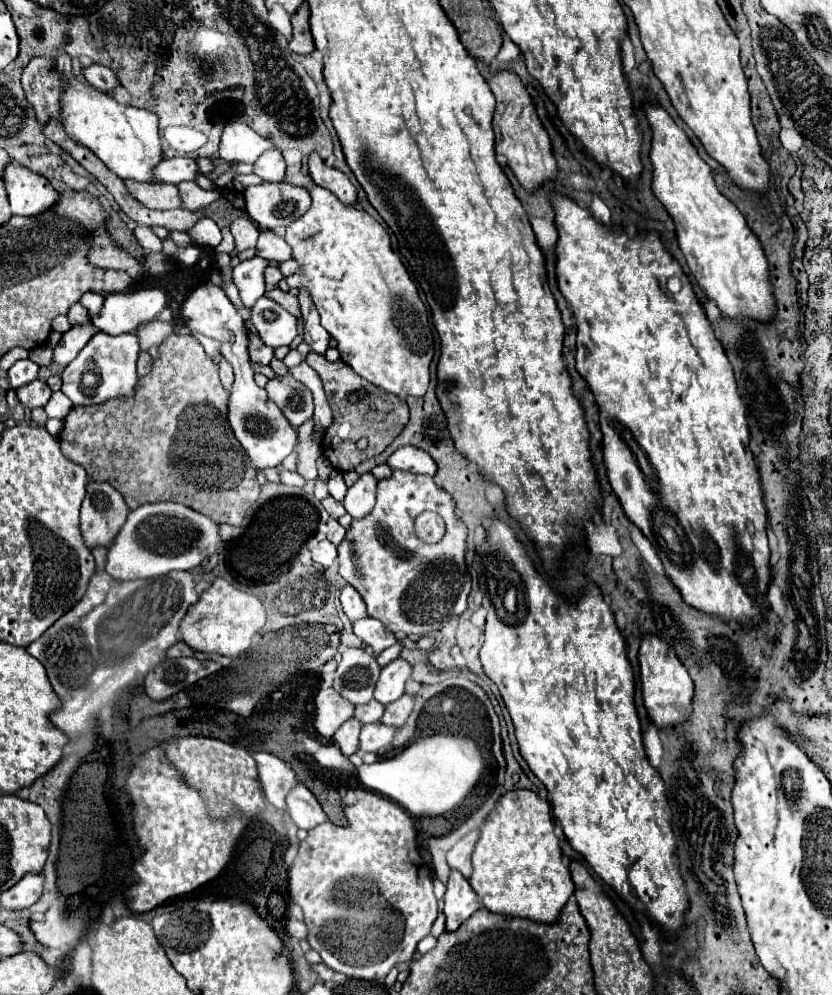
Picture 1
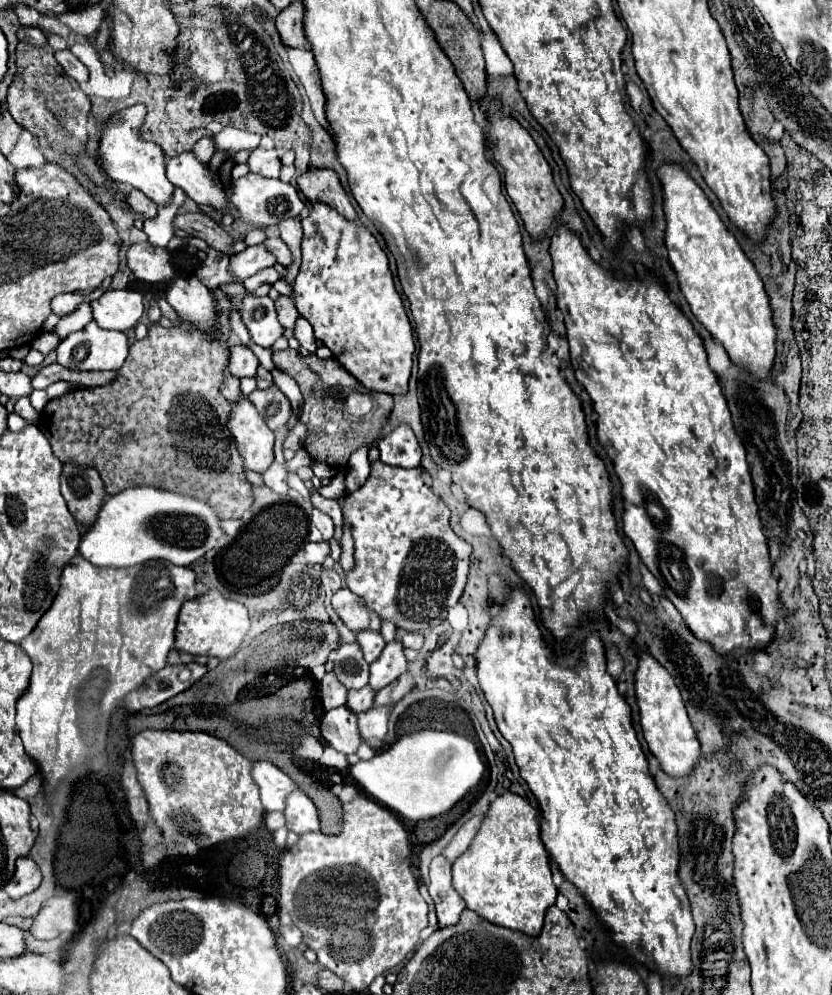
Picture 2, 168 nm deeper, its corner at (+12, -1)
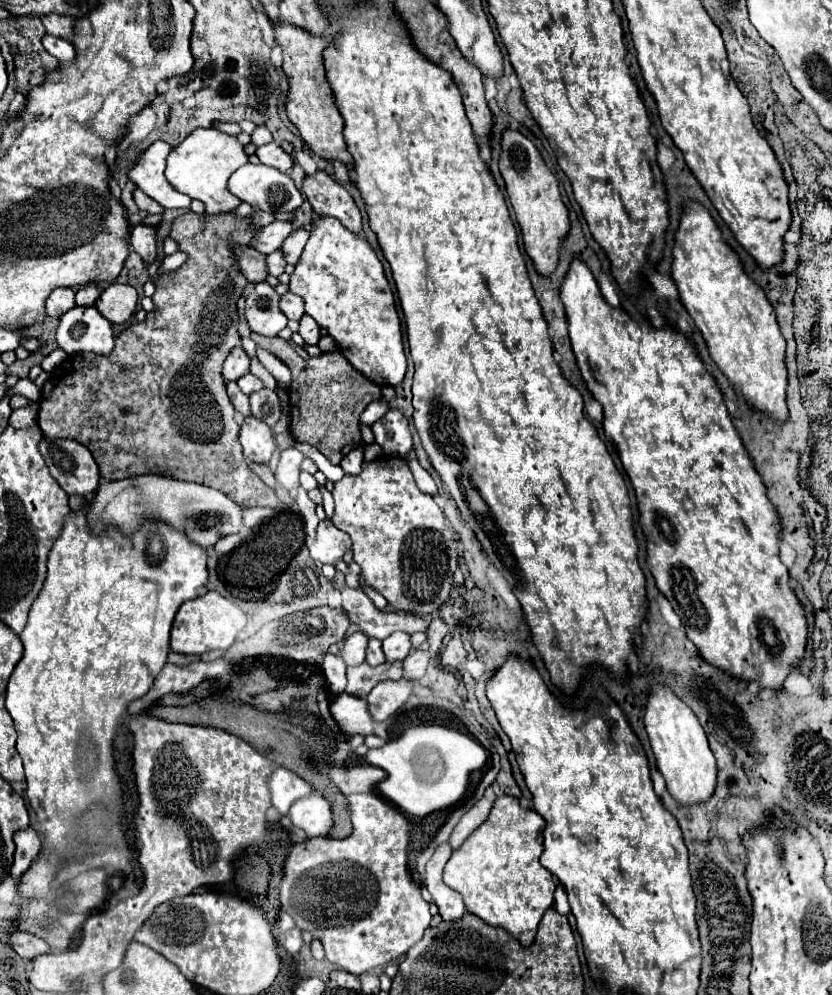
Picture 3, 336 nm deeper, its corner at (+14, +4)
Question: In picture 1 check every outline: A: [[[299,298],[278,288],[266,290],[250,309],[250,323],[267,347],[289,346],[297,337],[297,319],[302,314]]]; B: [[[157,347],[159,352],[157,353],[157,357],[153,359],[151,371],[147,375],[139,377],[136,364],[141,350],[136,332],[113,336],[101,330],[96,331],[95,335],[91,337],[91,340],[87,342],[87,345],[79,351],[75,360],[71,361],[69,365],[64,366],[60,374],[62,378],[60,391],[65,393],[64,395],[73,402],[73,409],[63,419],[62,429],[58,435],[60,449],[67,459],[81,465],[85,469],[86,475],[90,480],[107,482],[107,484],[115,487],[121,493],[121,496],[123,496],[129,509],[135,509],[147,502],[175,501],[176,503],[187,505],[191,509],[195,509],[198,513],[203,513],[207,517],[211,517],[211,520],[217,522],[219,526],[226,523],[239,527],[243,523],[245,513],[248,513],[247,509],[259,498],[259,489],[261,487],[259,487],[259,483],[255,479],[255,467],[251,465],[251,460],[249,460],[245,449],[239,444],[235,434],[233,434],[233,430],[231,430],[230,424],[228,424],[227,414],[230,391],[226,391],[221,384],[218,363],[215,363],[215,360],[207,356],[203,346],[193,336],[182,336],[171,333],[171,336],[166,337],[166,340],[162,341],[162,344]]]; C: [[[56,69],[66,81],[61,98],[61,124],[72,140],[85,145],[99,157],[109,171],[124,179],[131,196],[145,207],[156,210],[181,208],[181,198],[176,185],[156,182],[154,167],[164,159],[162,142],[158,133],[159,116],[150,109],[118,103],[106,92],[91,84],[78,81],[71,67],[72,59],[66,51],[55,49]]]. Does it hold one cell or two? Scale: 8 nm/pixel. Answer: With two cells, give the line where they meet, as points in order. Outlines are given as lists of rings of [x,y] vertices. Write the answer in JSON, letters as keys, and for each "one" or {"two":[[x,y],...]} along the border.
{"A":{"two":[[263,294],[276,300],[297,318]]},"B":{"two":[[140,377],[130,396],[114,397],[94,405],[73,406]]},"C":{"two":[[125,181],[133,179],[141,182],[155,182]]}}

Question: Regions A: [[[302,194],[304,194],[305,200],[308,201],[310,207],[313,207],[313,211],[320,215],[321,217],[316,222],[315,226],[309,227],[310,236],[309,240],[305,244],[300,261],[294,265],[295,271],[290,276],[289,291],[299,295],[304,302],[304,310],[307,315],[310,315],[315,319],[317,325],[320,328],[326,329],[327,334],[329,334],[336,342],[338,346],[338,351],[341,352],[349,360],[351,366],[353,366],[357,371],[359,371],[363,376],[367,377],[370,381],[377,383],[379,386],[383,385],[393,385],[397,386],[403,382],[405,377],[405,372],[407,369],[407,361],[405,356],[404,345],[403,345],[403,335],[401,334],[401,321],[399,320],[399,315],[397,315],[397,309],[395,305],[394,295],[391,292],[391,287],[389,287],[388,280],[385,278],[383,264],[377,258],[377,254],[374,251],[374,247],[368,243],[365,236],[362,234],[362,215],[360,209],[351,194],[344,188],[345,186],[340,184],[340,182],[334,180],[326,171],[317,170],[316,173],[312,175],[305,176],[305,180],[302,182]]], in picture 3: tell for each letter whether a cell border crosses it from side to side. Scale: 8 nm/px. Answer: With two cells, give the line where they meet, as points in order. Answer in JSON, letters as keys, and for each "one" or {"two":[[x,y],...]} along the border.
{"A":{"two":[[321,217],[334,216],[351,232],[361,234]]}}

